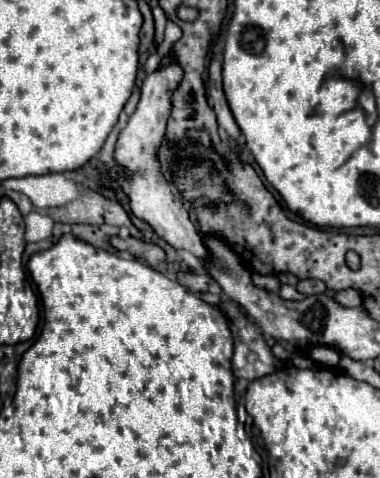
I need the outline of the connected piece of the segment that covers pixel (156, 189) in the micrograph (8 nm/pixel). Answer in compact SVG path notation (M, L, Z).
M177 63L167 65L163 69L157 69L155 73L145 77L145 81L141 85L141 99L137 103L137 109L129 117L125 129L117 137L115 161L127 173L125 179L131 185L129 205L131 205L133 215L143 219L145 223L149 223L151 229L161 239L165 239L171 247L187 249L195 257L205 259L207 257L207 249L203 245L203 237L197 231L197 227L193 225L193 221L189 217L189 211L185 209L181 197L177 195L177 191L163 177L161 161L157 157L161 141L163 141L163 135L165 135L167 117L171 113L171 89L175 89L175 85L179 85L181 79L183 79L183 69Z

